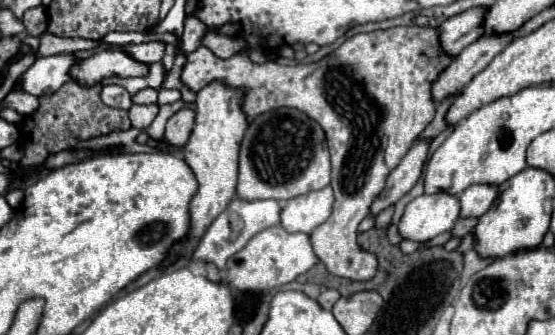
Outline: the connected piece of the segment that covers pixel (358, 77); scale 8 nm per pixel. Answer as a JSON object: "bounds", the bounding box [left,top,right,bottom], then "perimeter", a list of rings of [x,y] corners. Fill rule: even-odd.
{"bounds":[180,26,454,282],"perimeter":[[[396,26],[354,34],[336,48],[336,52],[312,64],[282,66],[274,60],[254,64],[244,52],[222,60],[210,48],[200,46],[196,52],[188,54],[180,80],[194,92],[200,92],[212,80],[244,88],[246,98],[242,108],[248,120],[272,108],[290,106],[306,112],[324,128],[332,156],[332,188],[336,202],[330,218],[310,234],[312,246],[328,272],[366,282],[374,278],[378,258],[358,246],[358,224],[370,214],[370,206],[384,190],[388,174],[432,122],[436,112],[432,84],[452,60],[454,56],[448,56],[440,46],[440,28]],[[374,98],[382,102],[382,108]]]}

